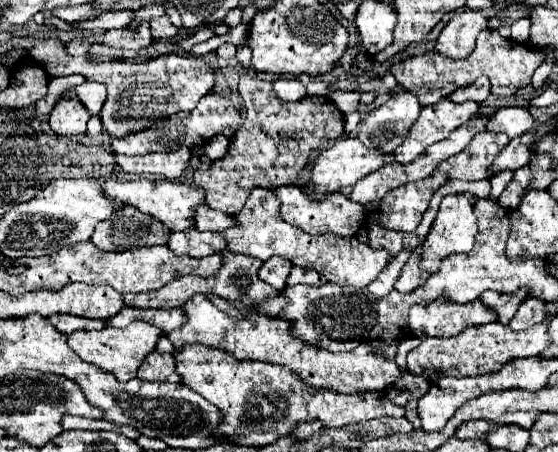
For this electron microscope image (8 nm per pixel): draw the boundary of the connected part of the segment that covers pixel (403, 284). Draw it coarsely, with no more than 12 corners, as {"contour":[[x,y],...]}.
{"contour":[[413,258],[403,266],[395,284],[401,294],[415,290],[425,282]]}

